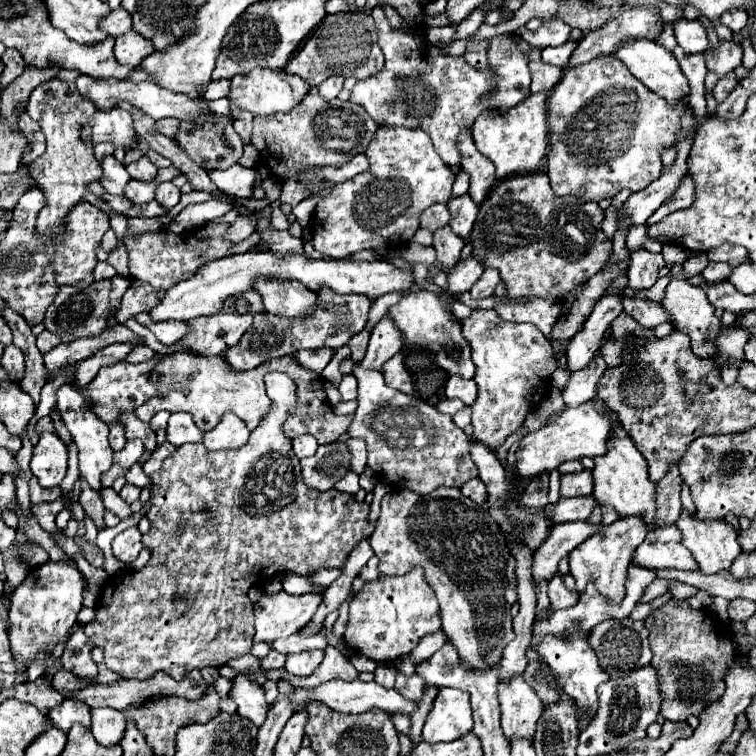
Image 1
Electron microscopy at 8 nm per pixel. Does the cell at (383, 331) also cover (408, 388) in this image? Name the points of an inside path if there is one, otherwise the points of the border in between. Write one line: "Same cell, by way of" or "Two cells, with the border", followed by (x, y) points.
Two cells, with the border (383, 373), (383, 369), (385, 368), (386, 362), (390, 358), (393, 358), (396, 354), (398, 354), (398, 352), (401, 352)

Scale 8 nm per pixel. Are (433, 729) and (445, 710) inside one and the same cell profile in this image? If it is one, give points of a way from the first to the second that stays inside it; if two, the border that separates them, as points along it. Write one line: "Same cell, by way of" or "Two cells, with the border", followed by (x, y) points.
Same cell, by way of (439, 720)

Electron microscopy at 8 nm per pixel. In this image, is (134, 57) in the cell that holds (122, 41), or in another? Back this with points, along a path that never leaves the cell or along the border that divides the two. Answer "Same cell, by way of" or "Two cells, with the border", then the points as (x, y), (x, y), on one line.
Same cell, by way of (128, 46)

